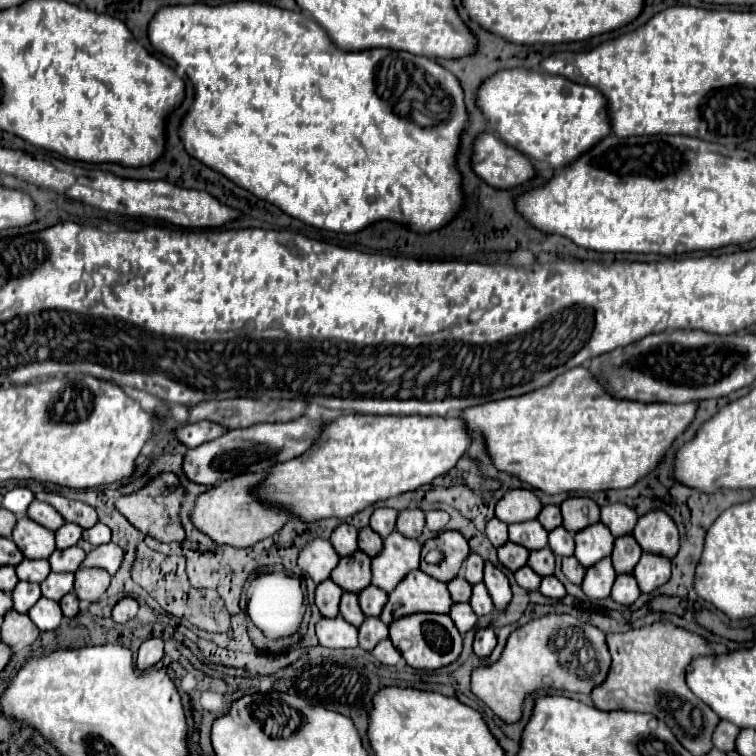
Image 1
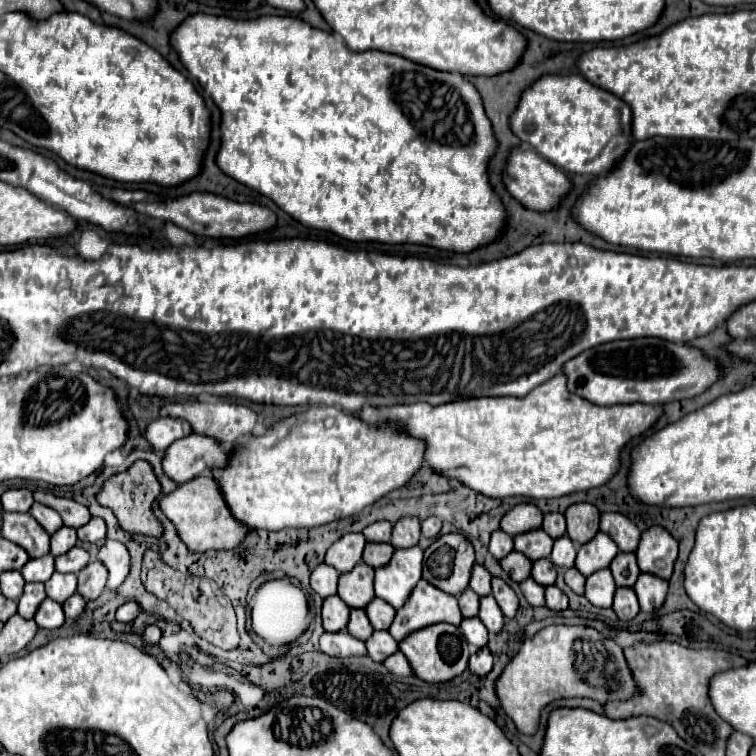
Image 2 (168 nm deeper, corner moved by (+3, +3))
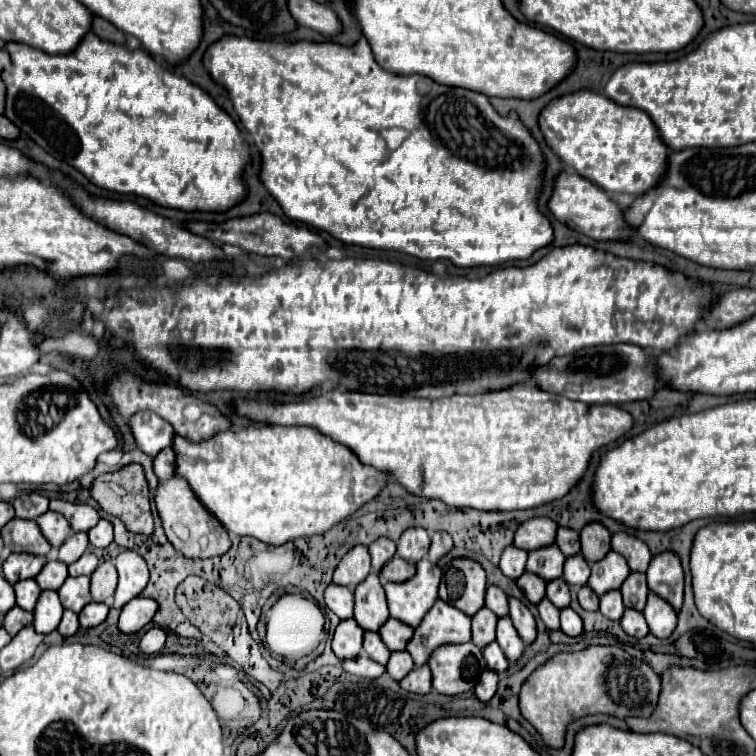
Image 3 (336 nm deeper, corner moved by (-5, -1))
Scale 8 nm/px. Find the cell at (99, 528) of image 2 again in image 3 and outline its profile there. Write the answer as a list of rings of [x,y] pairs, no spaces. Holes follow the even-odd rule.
[[[101,519],[93,529],[87,531],[89,533],[89,543],[93,547],[99,547],[99,549],[105,549],[111,541],[113,541],[113,525],[105,519]]]

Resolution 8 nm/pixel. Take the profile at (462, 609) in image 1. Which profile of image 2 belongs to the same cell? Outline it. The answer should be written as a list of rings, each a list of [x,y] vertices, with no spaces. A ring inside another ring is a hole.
[[[473,617],[473,619],[463,619],[461,625],[459,625],[461,633],[465,635],[465,639],[475,645],[475,647],[485,647],[487,645],[487,637],[489,637],[489,631],[487,627],[481,623],[479,617]]]

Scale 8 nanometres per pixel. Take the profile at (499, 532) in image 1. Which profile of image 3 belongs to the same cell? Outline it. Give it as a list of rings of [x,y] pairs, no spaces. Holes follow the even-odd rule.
[[[507,547],[501,555],[501,561],[499,561],[499,569],[505,577],[509,579],[519,579],[523,573],[525,573],[525,561],[527,561],[527,553],[525,551],[519,551],[517,547]]]

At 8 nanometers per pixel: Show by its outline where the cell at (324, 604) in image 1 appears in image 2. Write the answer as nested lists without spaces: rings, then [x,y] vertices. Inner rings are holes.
[[[333,595],[329,599],[323,599],[321,617],[323,617],[325,631],[341,631],[347,627],[349,607],[345,607],[345,603],[341,603],[337,595]]]

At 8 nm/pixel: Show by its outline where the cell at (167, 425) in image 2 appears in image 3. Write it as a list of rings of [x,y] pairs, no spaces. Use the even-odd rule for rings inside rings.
[[[153,411],[135,413],[129,419],[129,429],[137,447],[151,457],[155,457],[161,449],[173,445],[173,437],[175,437],[173,427]]]

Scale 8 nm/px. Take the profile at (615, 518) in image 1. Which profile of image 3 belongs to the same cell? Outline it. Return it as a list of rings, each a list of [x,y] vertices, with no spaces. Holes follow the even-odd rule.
[[[617,533],[611,539],[611,549],[617,551],[619,555],[623,555],[629,563],[629,569],[633,573],[645,573],[649,563],[651,563],[651,553],[649,547],[639,541],[637,537],[631,537],[627,533]]]

